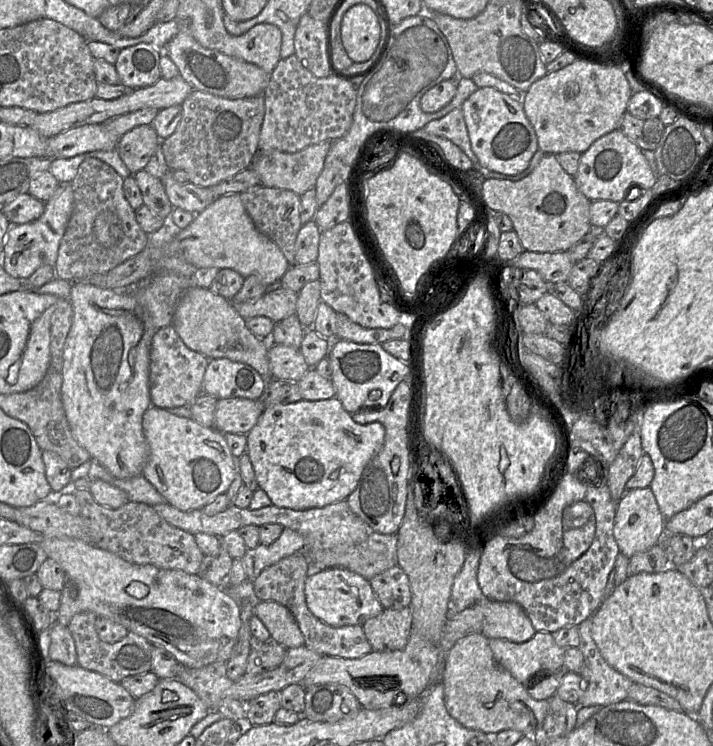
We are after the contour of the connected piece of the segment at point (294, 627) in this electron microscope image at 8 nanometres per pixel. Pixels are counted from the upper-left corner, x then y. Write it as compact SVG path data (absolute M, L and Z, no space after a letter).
M258 601L254 614L269 631L271 640L286 649L304 645L304 638L292 613L275 601Z

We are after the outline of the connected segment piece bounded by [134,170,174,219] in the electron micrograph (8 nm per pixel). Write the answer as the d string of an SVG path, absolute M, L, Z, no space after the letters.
M145 170L134 175L134 179L141 191L143 202L154 214L166 218L173 211L172 206L163 186L158 179Z

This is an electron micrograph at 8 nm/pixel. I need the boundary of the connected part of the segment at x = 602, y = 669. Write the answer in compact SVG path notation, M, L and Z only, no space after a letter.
M592 617L583 621L578 628L580 635L578 648L584 656L580 675L585 683L585 692L575 705L605 707L626 700L634 682L616 671L603 658L592 638Z

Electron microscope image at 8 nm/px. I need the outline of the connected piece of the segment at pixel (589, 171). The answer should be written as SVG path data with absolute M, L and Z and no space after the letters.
M616 129L596 141L581 154L578 170L574 176L578 190L590 201L611 200L620 203L633 187L651 189L656 183L649 163L642 150L621 129Z

